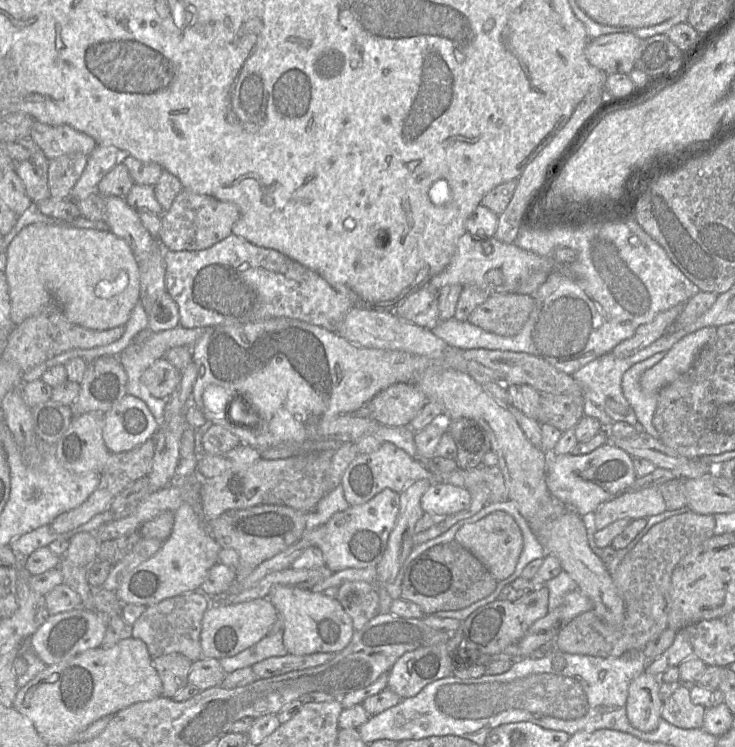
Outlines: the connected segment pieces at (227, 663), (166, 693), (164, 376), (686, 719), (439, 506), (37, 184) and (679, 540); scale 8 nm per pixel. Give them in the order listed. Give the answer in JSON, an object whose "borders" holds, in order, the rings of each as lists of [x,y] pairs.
{"borders":[[[[279,630],[275,633],[269,632],[255,645],[243,650],[232,657],[219,659],[219,662],[226,674],[237,669],[251,667],[255,663],[260,662],[269,657],[279,657],[288,654],[283,644],[283,631]]],[[[170,653],[153,658],[162,682],[162,696],[172,698],[188,684],[192,661],[179,653]]],[[[162,357],[143,372],[141,382],[154,397],[166,399],[175,390],[180,378],[180,371]]],[[[680,683],[671,697],[663,702],[661,718],[683,729],[702,728],[706,709],[692,702],[690,685]]],[[[432,483],[421,498],[424,513],[453,515],[469,507],[470,492],[461,486],[447,483]]],[[[37,149],[27,160],[16,164],[15,170],[33,204],[50,197],[48,186],[49,161],[44,152]]],[[[692,511],[655,524],[611,573],[625,607],[623,623],[613,627],[604,623],[593,610],[584,612],[559,630],[555,638],[555,649],[601,658],[620,657],[628,651],[642,650],[668,628],[671,577],[676,565],[691,550],[715,535],[715,525],[713,515]]]]}

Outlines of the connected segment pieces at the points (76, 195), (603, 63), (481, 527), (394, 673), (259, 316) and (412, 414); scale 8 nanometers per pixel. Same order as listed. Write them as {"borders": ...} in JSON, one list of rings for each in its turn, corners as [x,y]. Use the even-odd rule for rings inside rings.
{"borders":[[[[97,145],[88,156],[87,165],[71,190],[69,198],[76,202],[91,193],[97,193],[98,183],[120,162],[122,155],[121,151],[114,146]]],[[[631,32],[601,35],[589,39],[585,55],[591,65],[606,74],[629,74],[635,68],[641,40]]],[[[503,511],[490,513],[475,523],[462,526],[455,541],[467,548],[497,581],[508,578],[515,571],[523,550],[523,535],[514,518]]],[[[445,642],[404,653],[388,671],[388,686],[401,698],[418,694],[426,685],[452,675]]],[[[229,235],[199,251],[164,250],[166,292],[177,303],[179,325],[185,328],[237,325],[272,318],[290,318],[336,332],[353,307],[316,272],[277,250]]],[[[397,383],[376,394],[367,404],[367,416],[386,426],[409,426],[428,402],[415,385]]]]}

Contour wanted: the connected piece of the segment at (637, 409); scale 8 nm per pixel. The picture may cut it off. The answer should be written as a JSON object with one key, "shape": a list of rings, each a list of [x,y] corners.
{"shape":[[[665,352],[656,353],[653,356],[631,366],[622,377],[622,391],[628,403],[634,410],[638,422],[644,431],[657,439],[651,420],[657,407],[658,394],[645,394],[640,386],[642,374],[657,364],[665,356]]]}

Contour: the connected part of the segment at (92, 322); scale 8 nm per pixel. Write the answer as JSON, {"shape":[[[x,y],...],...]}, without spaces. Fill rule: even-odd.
{"shape":[[[31,224],[22,229],[5,250],[6,279],[10,295],[10,317],[14,325],[40,313],[51,304],[59,304],[71,323],[92,330],[125,326],[140,299],[140,273],[129,245],[112,231]]]}

